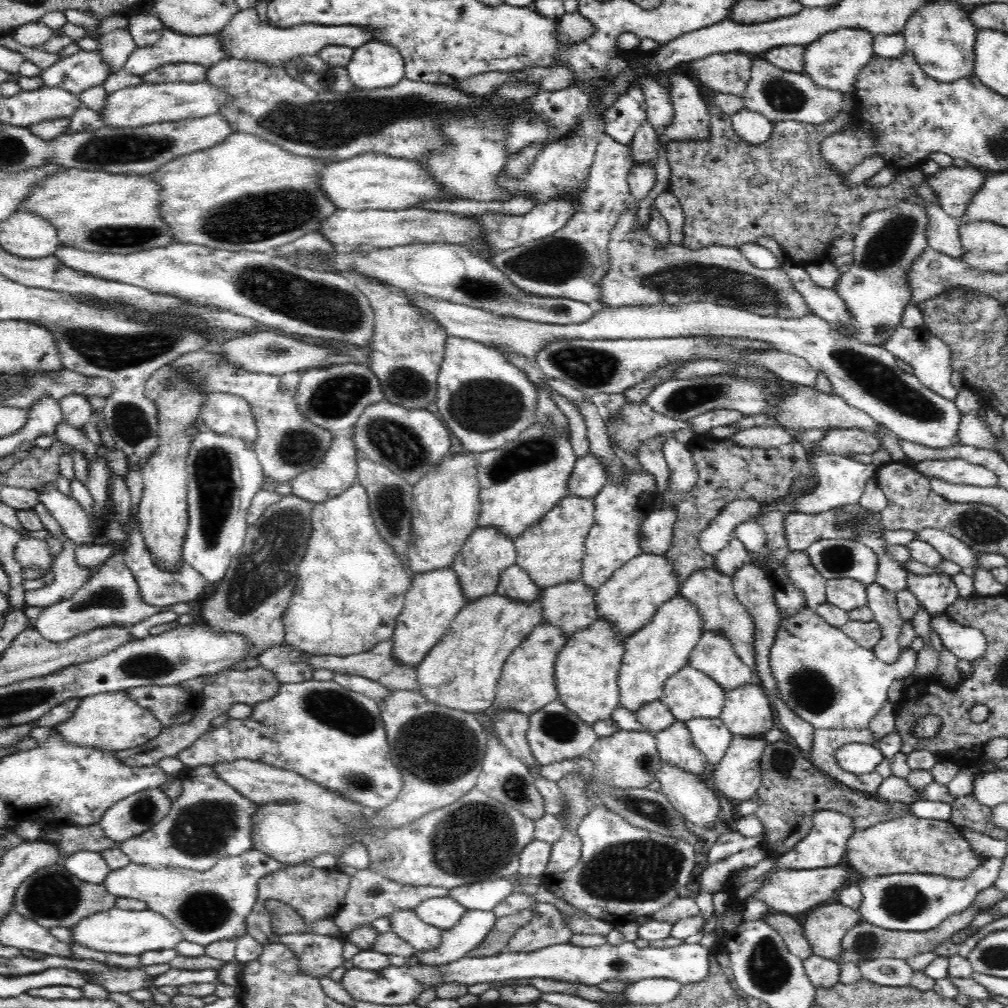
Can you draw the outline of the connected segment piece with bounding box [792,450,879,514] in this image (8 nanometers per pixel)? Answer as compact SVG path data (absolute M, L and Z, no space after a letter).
M810 450L810 464L815 471L818 478L815 489L798 498L794 504L792 504L792 512L804 512L806 514L816 514L819 512L827 511L837 506L846 506L846 504L856 504L859 502L862 496L866 483L877 475L879 470L873 463L861 464L856 462L852 457L838 456L831 452L823 452L823 450Z

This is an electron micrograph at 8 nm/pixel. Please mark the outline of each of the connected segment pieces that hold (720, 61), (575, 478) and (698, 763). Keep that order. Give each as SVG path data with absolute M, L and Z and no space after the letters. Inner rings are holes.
M720 52L692 60L689 75L712 90L742 96L751 78L752 60L742 52Z
M588 451L575 463L574 471L568 480L568 494L584 499L594 499L607 478L607 466Z
M676 719L667 729L654 733L661 760L698 776L704 772L705 756L692 741L686 723Z

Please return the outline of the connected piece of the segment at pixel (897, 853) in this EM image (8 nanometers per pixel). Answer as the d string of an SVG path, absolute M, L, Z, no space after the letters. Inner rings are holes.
M909 815L881 823L855 834L847 844L848 863L864 877L890 874L940 874L964 879L986 857L974 853L961 830L950 821L922 819Z

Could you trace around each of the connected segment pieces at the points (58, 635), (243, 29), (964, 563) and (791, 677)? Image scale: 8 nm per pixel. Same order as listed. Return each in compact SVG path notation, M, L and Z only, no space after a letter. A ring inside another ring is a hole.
M124 551L114 553L104 564L100 565L100 572L94 578L90 578L72 598L62 601L62 603L44 608L42 615L34 621L34 628L50 642L64 642L93 628L111 624L131 626L160 612L174 611L179 616L189 614L194 608L188 602L171 607L146 605L141 599L134 575L126 566Z
M254 8L239 10L234 18L220 32L220 41L228 58L248 59L260 61L268 65L282 67L294 57L304 55L317 55L319 50L328 45L348 46L351 49L358 48L371 40L373 30L360 28L359 26L328 26L304 23L290 28L275 27L272 24L264 24L259 21L259 14Z
M922 528L914 533L920 541L934 546L934 549L944 557L944 560L956 562L962 568L978 566L978 557L976 557L978 552L954 535L934 528Z
M809 607L802 609L803 610L799 611L796 615L781 620L780 628L776 630L776 640L772 642L772 648L770 648L770 669L772 669L772 677L776 679L776 689L778 689L778 693L780 693L780 699L784 700L784 704L788 705L788 707L792 709L792 712L796 713L796 715L800 716L800 718L804 719L806 722L809 722L815 729L857 728L860 730L860 728L869 728L870 720L884 708L886 700L889 700L888 691L892 682L896 679L902 680L903 678L906 678L906 676L914 673L915 666L917 665L917 652L910 647L904 648L899 654L898 660L896 660L894 664L888 664L879 658L876 658L876 655L872 650L861 647L843 630L840 630L835 626L830 626L830 624L826 623L826 621L818 615L816 610L810 609Z

